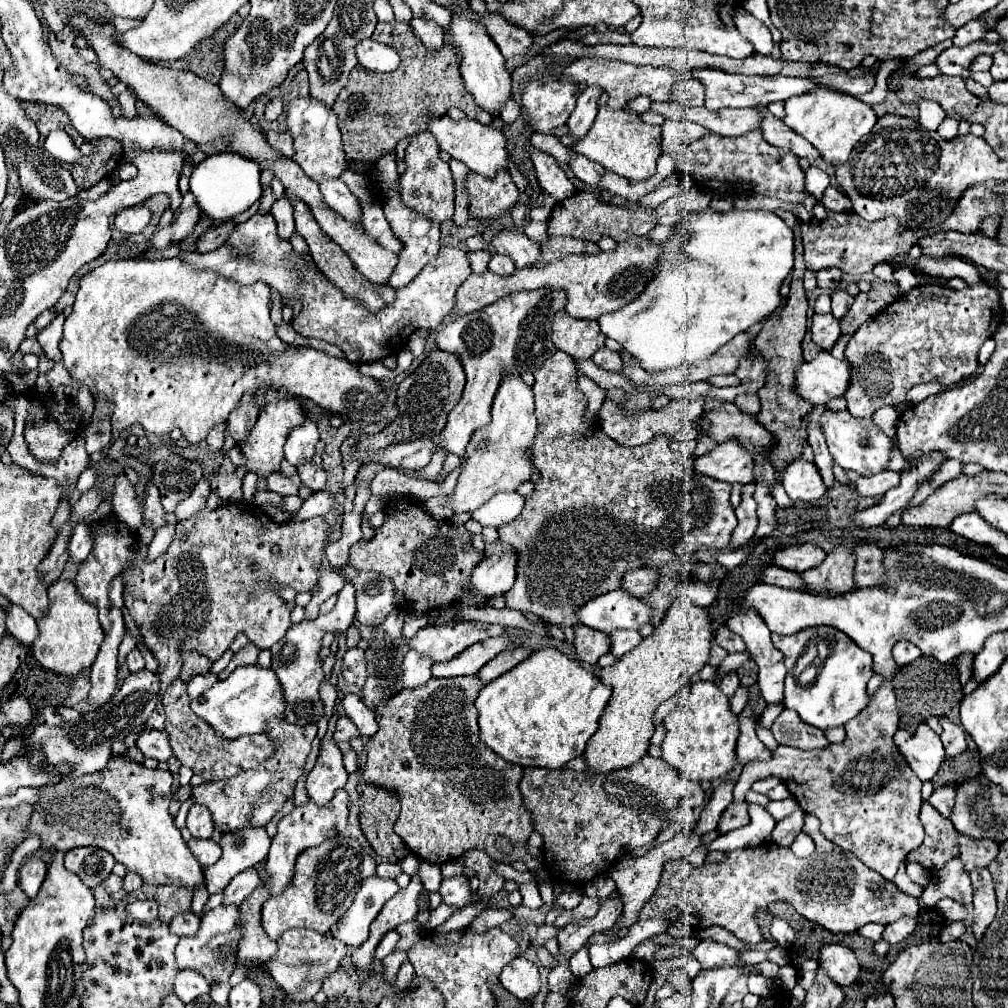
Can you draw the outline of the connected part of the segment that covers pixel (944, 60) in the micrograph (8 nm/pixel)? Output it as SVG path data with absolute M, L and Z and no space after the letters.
M977 40L967 44L965 48L959 46L951 46L945 52L941 52L941 56L935 60L937 68L941 74L949 74L949 76L961 76L963 70L971 70L971 64L977 56L981 54L995 54L1001 52L1003 44L1001 42L987 42L987 40Z

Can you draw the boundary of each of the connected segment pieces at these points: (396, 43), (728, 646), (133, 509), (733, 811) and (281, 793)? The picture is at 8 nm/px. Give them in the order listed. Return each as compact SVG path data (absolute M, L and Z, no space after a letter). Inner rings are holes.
M399 20L377 22L375 32L373 32L373 40L385 42L391 48L395 48L397 54L401 56L401 68L397 68L391 74L377 74L377 72L371 72L371 70L367 70L367 68L360 65L351 70L347 86L339 92L339 96L337 96L335 104L333 104L333 112L337 114L339 130L343 134L343 152L347 156L347 160L375 164L385 154L391 154L403 138L409 138L409 136L413 136L417 132L427 130L427 126L429 126L427 120L431 120L435 116L437 118L445 116L445 112L451 106L457 106L459 110L463 110L467 114L467 118L477 120L481 124L491 124L493 122L493 116L489 112L479 110L479 106L473 102L473 98L467 96L467 90L463 88L463 82L459 80L459 52L457 52L457 48L445 44L439 50L429 50L413 34L409 22L399 22Z
M719 626L719 628L717 628L715 642L717 642L721 648L725 648L729 654L731 654L731 652L743 652L743 650L745 650L745 644L743 644L741 636L735 634L735 632L731 632L727 626Z
M121 474L115 480L115 494L113 500L119 496L119 514L117 518L127 524L129 530L137 532L141 526L141 508L139 508L139 500L135 496L135 490L131 486L131 482L127 480L125 474Z
M731 804L731 806L723 812L717 830L719 830L721 834L727 834L727 832L731 832L731 830L735 830L735 828L747 826L749 820L751 820L751 818L749 818L749 814L747 814L747 804Z
M271 718L267 722L265 736L275 744L275 752L257 768L245 770L227 780L203 782L201 786L191 790L191 800L195 804L203 804L213 814L213 818L217 820L217 832L221 834L245 828L263 828L277 814L277 810L281 810L287 796L293 796L295 782L305 768L305 760L317 736L317 724L301 728L285 722L283 718Z

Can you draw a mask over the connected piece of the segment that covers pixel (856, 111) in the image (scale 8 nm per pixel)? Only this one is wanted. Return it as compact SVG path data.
M815 86L807 94L793 96L791 100L785 102L785 112L787 112L785 124L795 132L803 134L803 138L809 140L821 152L823 162L831 166L847 162L853 146L865 134L869 134L877 122L877 114L871 106L867 106L865 102L861 102L851 94L843 94L827 86Z

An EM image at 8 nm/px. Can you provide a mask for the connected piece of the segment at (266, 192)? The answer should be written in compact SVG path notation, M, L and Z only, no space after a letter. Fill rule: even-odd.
M265 186L263 188L263 196L261 196L261 206L259 206L259 214L269 214L271 212L271 206L275 204L275 194L273 194L273 190L271 190L271 186Z

